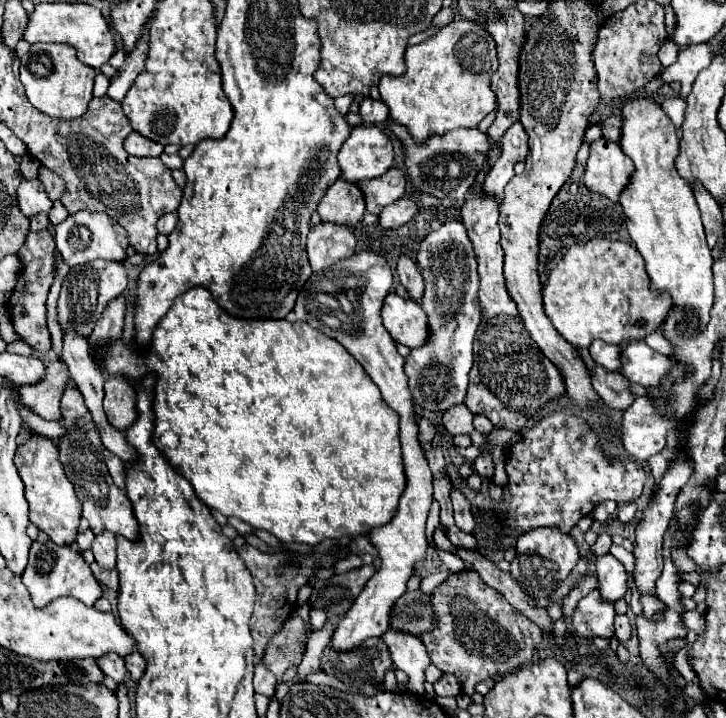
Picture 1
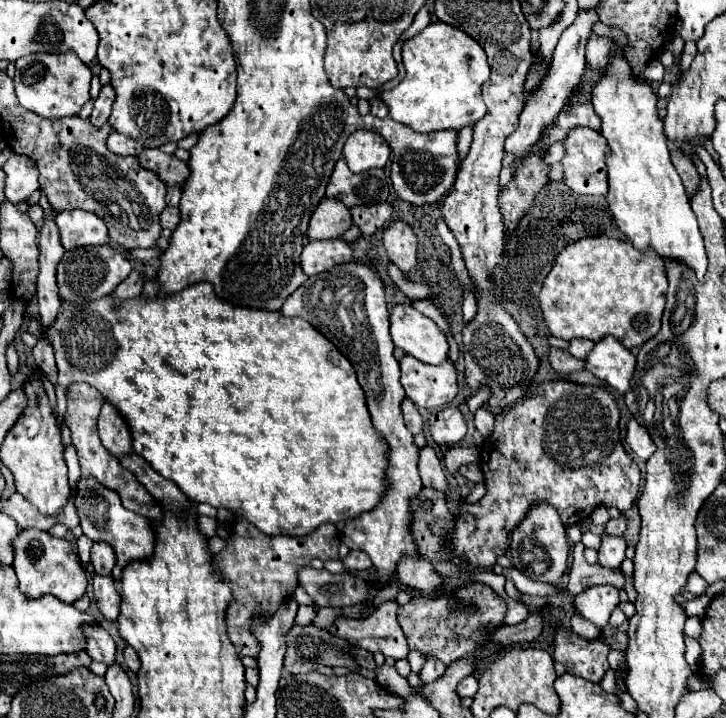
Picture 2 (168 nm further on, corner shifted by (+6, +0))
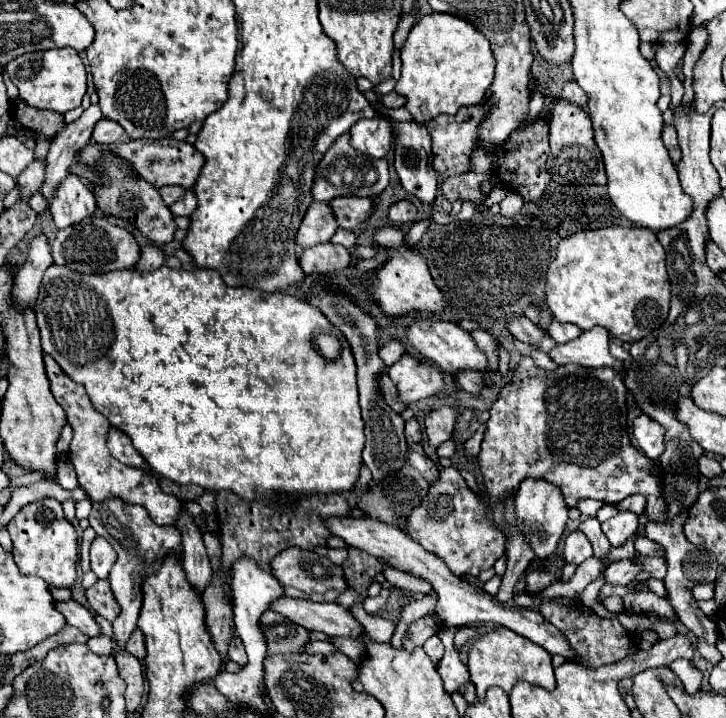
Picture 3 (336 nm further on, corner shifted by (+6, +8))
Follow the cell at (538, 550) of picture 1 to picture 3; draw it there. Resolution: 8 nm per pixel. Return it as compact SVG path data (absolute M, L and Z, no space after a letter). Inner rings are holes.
M528 478L520 484L514 496L514 504L516 504L516 526L520 528L520 534L524 536L524 540L528 540L528 546L532 548L536 558L552 556L558 548L558 542L562 538L562 532L568 520L568 506L564 504L560 488L556 488L546 480Z

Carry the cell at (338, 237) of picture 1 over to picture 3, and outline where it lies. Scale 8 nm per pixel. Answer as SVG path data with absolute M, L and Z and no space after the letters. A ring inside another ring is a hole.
M316 244L312 248L304 248L300 256L302 270L310 274L338 272L350 264L350 252L342 244Z

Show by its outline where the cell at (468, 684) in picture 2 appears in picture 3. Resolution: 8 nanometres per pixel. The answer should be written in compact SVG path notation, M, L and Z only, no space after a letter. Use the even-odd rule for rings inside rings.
M443 627L437 634L445 647L443 658L438 664L438 674L440 674L448 694L456 692L460 686L470 682L468 668L466 668L466 664L462 664L458 650L454 647L453 640L456 630L457 628Z

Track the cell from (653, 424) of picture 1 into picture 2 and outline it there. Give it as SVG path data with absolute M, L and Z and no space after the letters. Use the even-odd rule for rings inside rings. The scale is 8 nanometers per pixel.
M634 418L628 422L628 432L626 432L626 442L630 450L636 454L640 460L648 460L654 454L654 442L644 426L640 426Z

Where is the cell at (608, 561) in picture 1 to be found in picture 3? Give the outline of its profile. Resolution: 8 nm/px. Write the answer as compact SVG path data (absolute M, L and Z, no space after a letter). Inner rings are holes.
M618 512L614 518L602 522L602 532L610 540L610 546L624 546L628 538L636 532L638 518L632 512Z

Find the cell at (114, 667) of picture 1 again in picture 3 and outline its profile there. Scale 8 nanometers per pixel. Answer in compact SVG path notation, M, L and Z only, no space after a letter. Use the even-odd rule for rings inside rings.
M68 600L68 602L58 602L56 604L58 612L64 614L66 622L70 626L76 626L80 632L84 632L86 636L94 638L94 636L102 636L102 628L100 624L94 620L94 612L84 608L82 604L78 604L76 600Z

